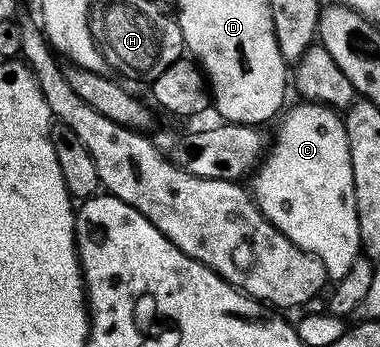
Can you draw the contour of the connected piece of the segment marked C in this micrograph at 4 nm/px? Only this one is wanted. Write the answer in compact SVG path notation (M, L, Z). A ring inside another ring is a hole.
M307 100L299 104L301 106L294 107L292 111L289 109L279 119L281 122L276 130L276 139L273 142L271 139L266 153L251 175L250 193L262 216L266 216L266 220L270 220L270 224L274 224L274 228L278 228L282 236L289 238L307 254L320 259L329 279L339 280L346 276L346 272L350 272L350 268L362 254L354 196L354 168L350 164L350 144L343 117L333 107Z

